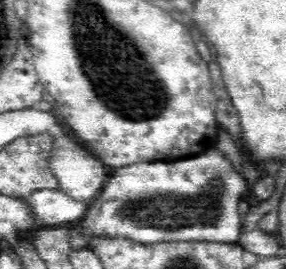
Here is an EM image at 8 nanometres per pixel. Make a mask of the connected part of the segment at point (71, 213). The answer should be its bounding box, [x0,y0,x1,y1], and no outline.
[26,189,93,227]

